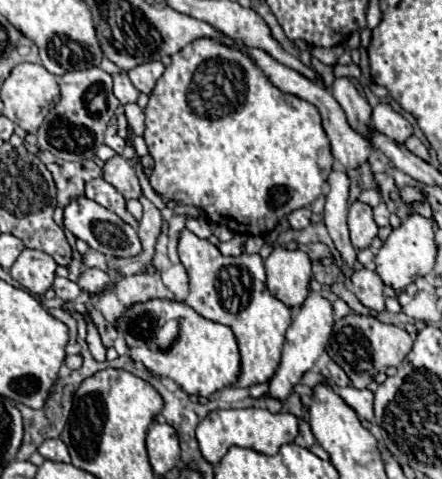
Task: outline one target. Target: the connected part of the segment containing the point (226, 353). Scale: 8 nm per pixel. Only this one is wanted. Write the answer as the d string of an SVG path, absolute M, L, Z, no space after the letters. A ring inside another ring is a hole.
M155 298L155 300L133 304L131 306L131 320L127 320L127 314L125 314L123 322L127 324L127 326L123 326L125 328L125 342L129 346L129 356L133 358L133 362L141 362L155 376L165 376L165 378L175 380L187 394L199 394L199 396L209 398L213 392L233 384L239 376L239 350L237 350L237 342L235 342L235 336L233 336L231 328L199 316L195 310L191 310L187 304L183 304L179 300L159 300L159 298ZM169 320L179 322L179 334L167 350L161 350L157 346L155 336L165 326L165 322L169 322Z

